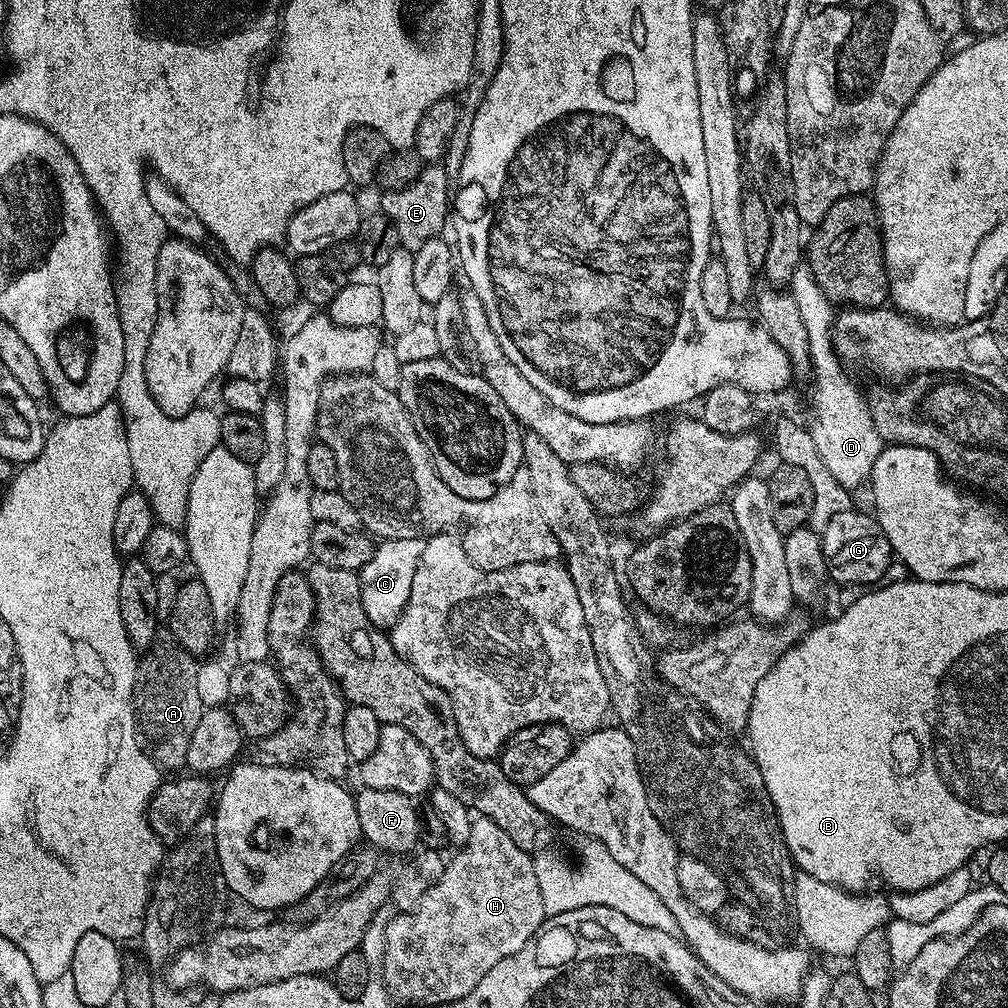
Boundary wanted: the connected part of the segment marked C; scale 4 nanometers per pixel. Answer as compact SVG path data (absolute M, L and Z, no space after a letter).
M394 538L393 540L381 539L372 549L370 562L362 566L358 573L360 589L362 590L362 608L366 610L366 618L378 629L391 630L398 622L406 602L410 598L410 586L414 586L414 570L418 570L418 558L424 549L424 540L421 538Z

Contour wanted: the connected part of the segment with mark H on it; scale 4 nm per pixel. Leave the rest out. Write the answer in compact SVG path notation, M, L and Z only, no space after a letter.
M477 815L470 826L470 842L466 842L459 849L460 852L453 860L449 859L444 865L442 878L422 898L422 902L413 912L402 912L393 915L393 920L384 928L384 973L382 979L384 987L388 990L388 995L393 1001L401 1000L404 1004L436 1004L443 1006L446 1002L454 1002L458 998L466 998L482 978L486 978L486 973L490 971L497 962L502 962L510 954L522 950L526 942L544 923L546 915L542 904L542 894L539 893L538 879L535 877L535 866L533 857L529 853L523 852L518 846L514 846L510 834L502 830L495 822L487 816Z

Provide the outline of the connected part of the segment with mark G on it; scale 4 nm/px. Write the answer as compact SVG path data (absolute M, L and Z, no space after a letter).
M845 510L834 514L822 530L821 546L824 547L828 579L833 585L862 583L874 586L886 568L894 562L894 553L886 534L881 530L875 515Z

